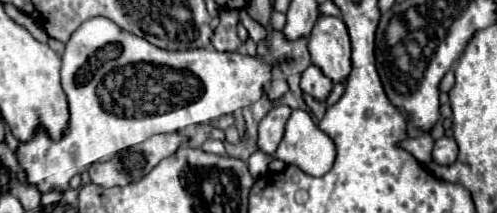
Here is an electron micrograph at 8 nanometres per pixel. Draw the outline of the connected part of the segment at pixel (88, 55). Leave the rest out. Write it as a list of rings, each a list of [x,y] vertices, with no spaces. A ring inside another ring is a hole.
[[[97,16],[81,24],[65,44],[61,84],[69,100],[69,130],[59,142],[39,132],[29,144],[19,144],[17,160],[27,170],[29,182],[35,184],[41,192],[51,188],[67,190],[69,180],[75,174],[83,174],[91,164],[99,160],[111,160],[117,152],[141,144],[155,134],[177,132],[193,124],[209,124],[219,116],[235,114],[237,110],[251,106],[263,96],[265,84],[273,80],[273,70],[273,62],[241,52],[217,52],[213,48],[185,52],[161,50],[147,40],[141,40],[139,36],[121,32],[113,20]]]

